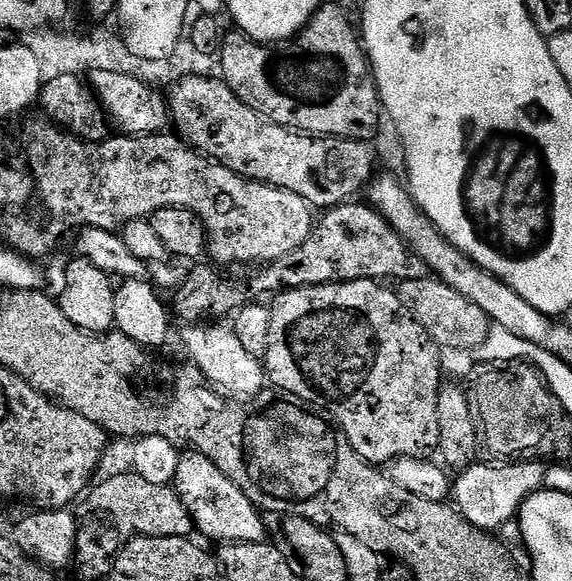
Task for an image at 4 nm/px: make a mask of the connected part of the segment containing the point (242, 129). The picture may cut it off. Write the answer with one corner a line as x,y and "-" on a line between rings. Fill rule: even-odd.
190,75
171,86
169,114
173,119
173,126
176,126
174,129
178,137
182,138
191,149
199,151
204,156
213,156
218,165
229,168
249,180
268,182
270,186
285,188
301,196
301,200
305,200
308,206
312,208
320,206
320,211
323,212
352,201
358,195
355,193
359,189
360,193
376,173
375,150
371,147
370,141
357,138
325,138
291,130
253,112
253,108
249,108
249,104
238,98
228,88
226,82
215,76

